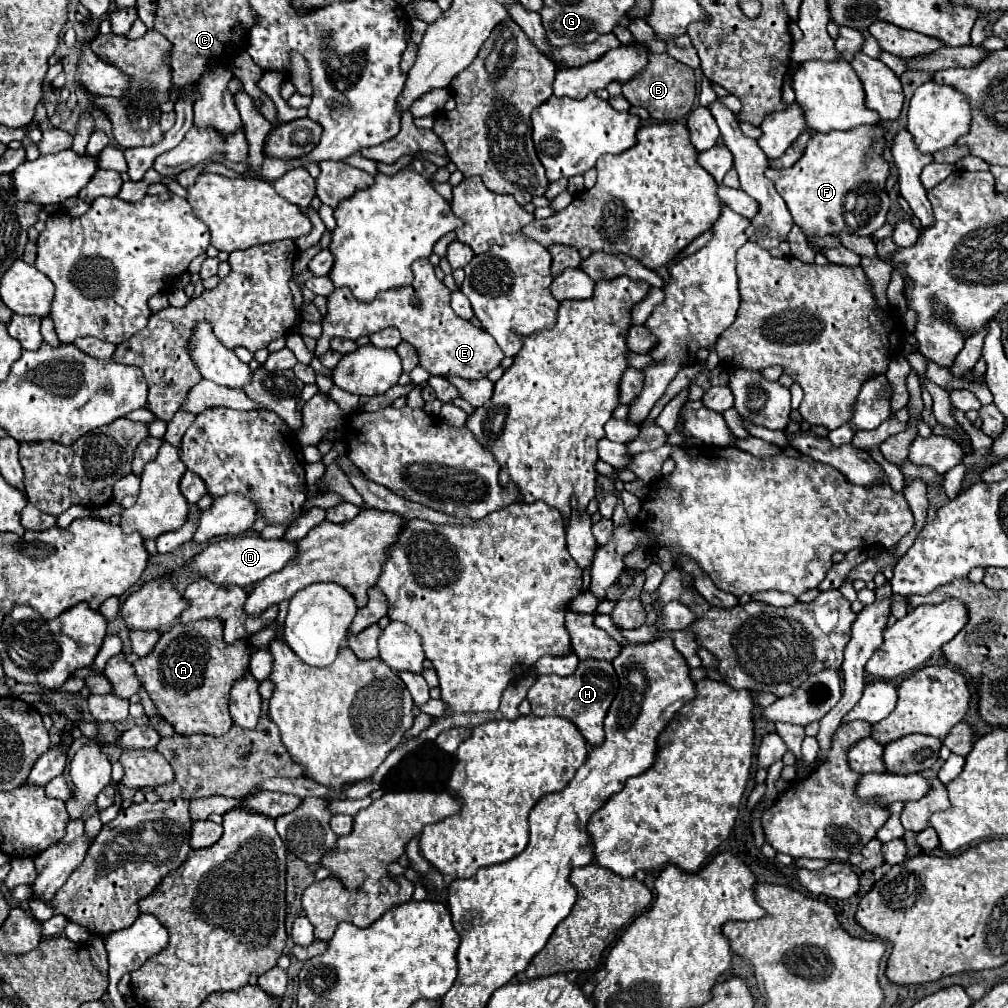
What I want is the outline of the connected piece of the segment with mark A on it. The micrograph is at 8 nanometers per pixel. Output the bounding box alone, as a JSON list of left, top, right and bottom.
[133,618,251,736]

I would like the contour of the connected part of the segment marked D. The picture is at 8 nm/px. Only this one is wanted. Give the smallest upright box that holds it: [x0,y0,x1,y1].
[189,536,297,588]

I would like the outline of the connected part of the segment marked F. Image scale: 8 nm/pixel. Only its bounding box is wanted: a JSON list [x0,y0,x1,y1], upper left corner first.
[765,124,893,236]

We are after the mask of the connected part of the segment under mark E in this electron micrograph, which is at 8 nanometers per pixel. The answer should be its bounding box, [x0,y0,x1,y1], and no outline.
[315,260,505,380]

